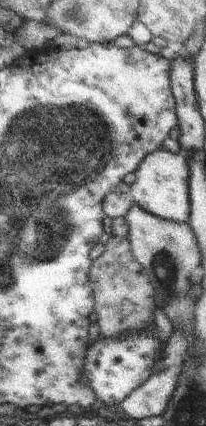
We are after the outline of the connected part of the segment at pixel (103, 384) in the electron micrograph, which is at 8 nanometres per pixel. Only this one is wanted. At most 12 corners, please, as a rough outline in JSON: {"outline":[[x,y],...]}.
{"outline":[[157,326],[87,348],[84,378],[116,406],[150,378]]}

